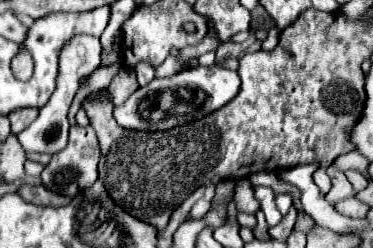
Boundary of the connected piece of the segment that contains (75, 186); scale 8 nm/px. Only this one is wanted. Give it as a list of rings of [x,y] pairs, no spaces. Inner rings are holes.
[[[72,126],[70,128],[70,140],[68,146],[54,154],[52,160],[46,164],[44,172],[42,172],[42,184],[62,196],[76,196],[80,190],[90,188],[90,184],[96,182],[98,178],[98,160],[100,160],[100,148],[98,148],[98,138],[92,126]]]

